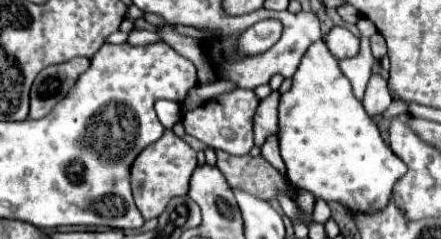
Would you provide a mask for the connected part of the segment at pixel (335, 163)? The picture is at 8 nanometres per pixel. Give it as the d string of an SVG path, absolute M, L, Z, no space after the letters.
M315 41L301 59L293 75L293 87L281 95L279 103L279 147L287 165L287 177L293 185L311 191L317 199L337 201L343 207L373 213L389 203L393 183L407 173L407 165L383 143L377 125L365 113L361 101L355 99L349 79L339 71L337 59L327 49L325 41Z

